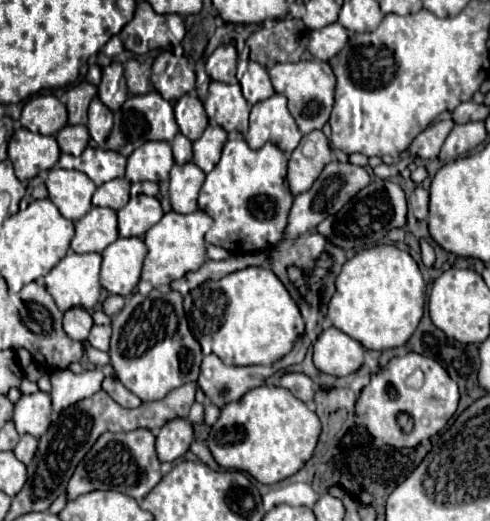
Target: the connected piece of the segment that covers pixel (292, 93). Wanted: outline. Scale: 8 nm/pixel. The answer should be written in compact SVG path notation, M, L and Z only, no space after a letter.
M312 59L312 61L298 61L298 63L276 63L270 69L270 79L274 91L288 99L288 109L302 133L310 133L314 129L324 127L334 105L334 87L336 87L336 77L326 61Z

